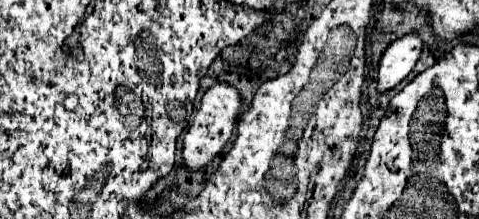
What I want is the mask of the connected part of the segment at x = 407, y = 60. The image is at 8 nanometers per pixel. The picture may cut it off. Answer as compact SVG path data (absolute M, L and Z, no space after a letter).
M405 35L393 41L383 53L377 69L377 91L385 93L401 83L415 67L421 55L421 39L417 35Z

